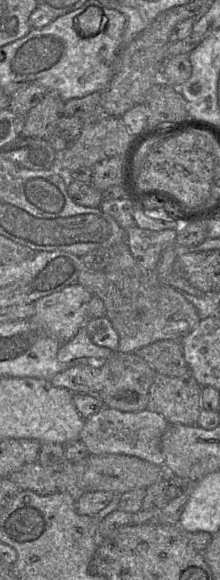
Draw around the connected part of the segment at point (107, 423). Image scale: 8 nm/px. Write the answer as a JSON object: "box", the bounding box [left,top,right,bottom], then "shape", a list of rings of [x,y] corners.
{"box":[79,407,169,466],"shape":[[[104,407],[98,413],[85,419],[79,440],[91,455],[119,454],[140,458],[157,466],[164,466],[161,451],[161,437],[169,422],[160,414],[150,410],[123,412]]]}

